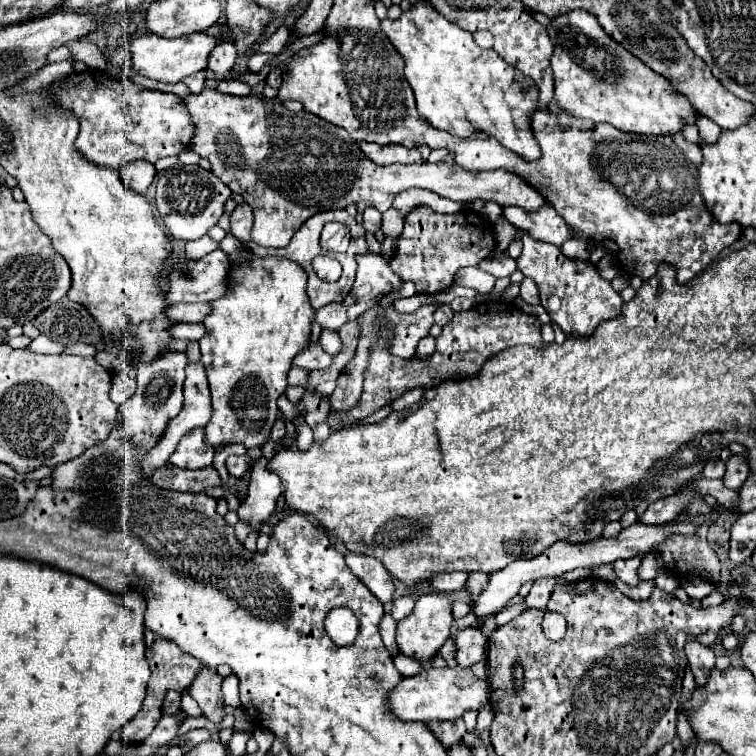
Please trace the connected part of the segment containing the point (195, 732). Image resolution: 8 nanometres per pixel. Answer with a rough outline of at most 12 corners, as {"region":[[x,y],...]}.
{"region":[[192,729],[183,737],[188,747],[209,740],[210,731]]}

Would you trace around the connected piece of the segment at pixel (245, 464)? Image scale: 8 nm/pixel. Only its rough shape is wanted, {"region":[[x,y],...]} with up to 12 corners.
{"region":[[248,453],[230,455],[226,469],[232,477],[244,477],[250,469]]}

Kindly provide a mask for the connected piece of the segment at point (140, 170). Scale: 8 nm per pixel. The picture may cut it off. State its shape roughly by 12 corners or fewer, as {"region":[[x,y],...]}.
{"region":[[130,161],[120,169],[124,185],[144,193],[156,175],[154,165]]}

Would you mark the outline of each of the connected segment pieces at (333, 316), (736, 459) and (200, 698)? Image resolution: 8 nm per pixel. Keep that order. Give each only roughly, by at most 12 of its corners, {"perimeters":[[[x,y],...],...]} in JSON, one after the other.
{"perimeters":[[[326,305],[316,313],[320,325],[338,325],[346,321],[344,309],[336,309],[336,305]],[[742,455],[726,461],[722,477],[728,489],[740,489],[750,469]],[[202,669],[188,687],[202,713],[212,723],[224,717],[224,677]]]}

